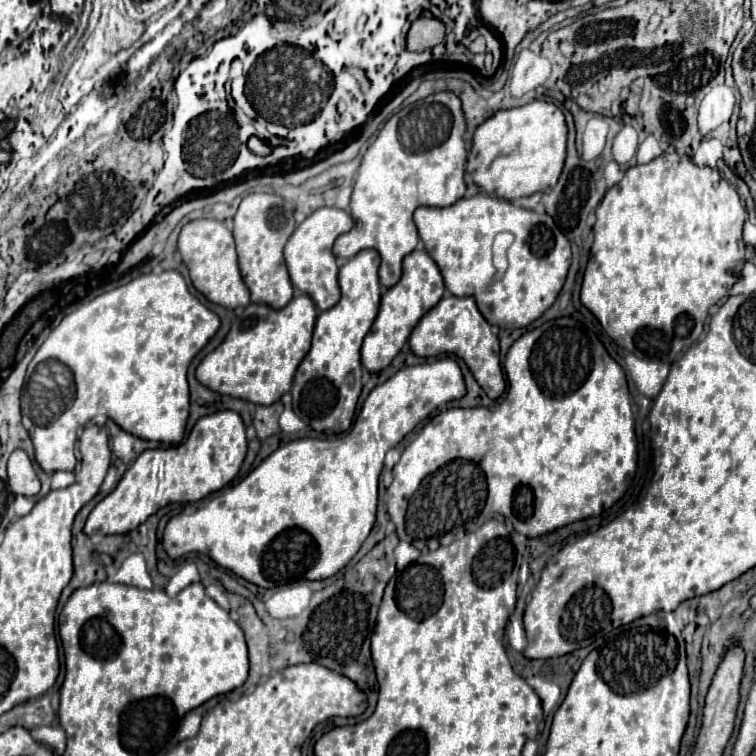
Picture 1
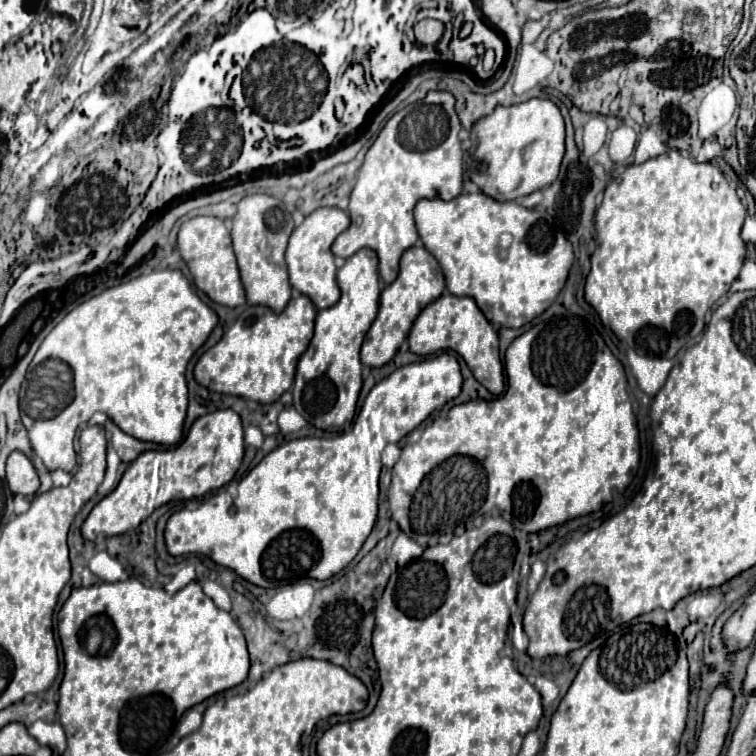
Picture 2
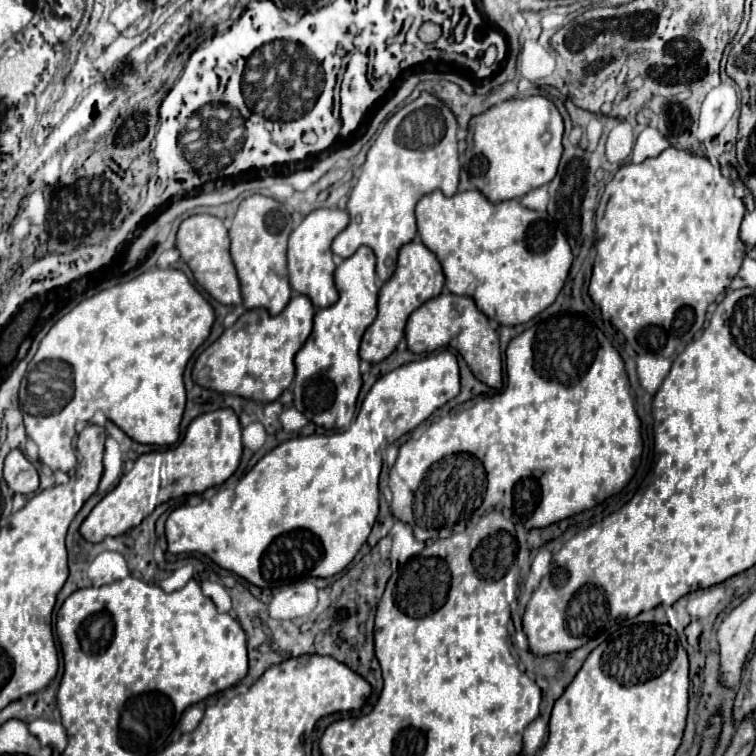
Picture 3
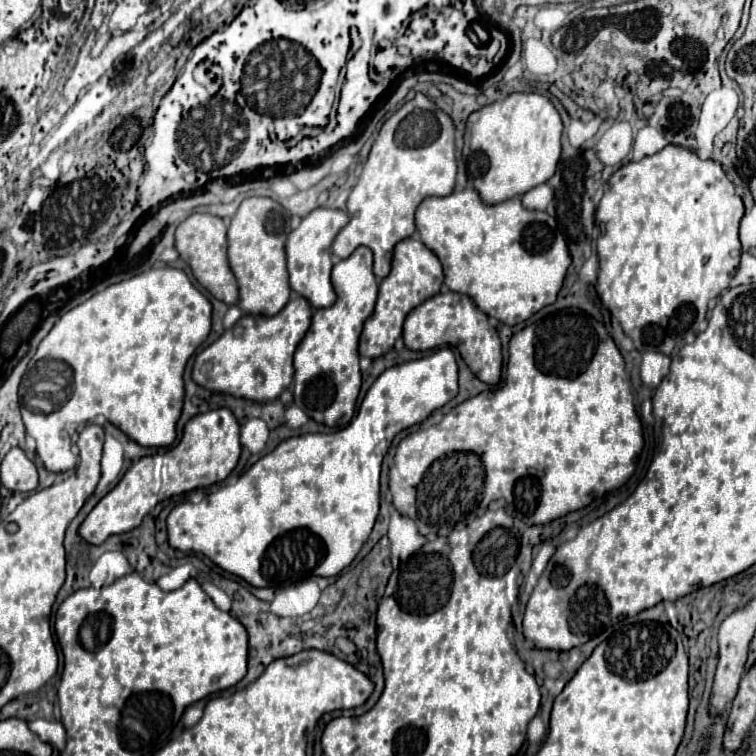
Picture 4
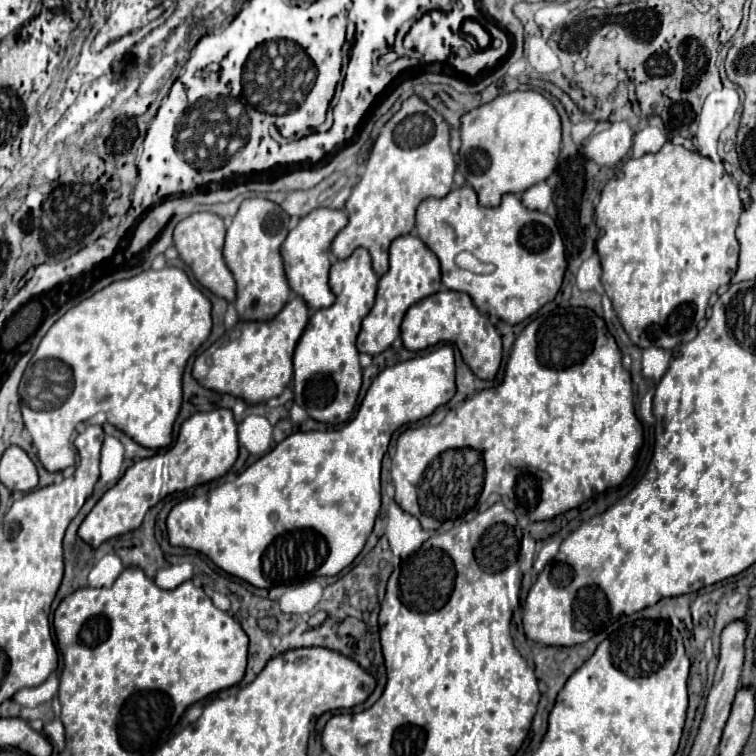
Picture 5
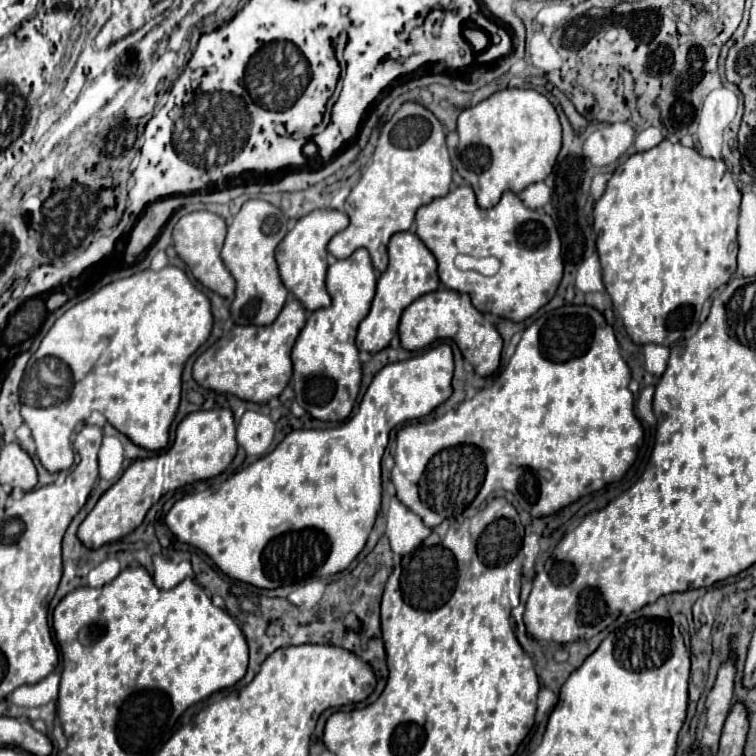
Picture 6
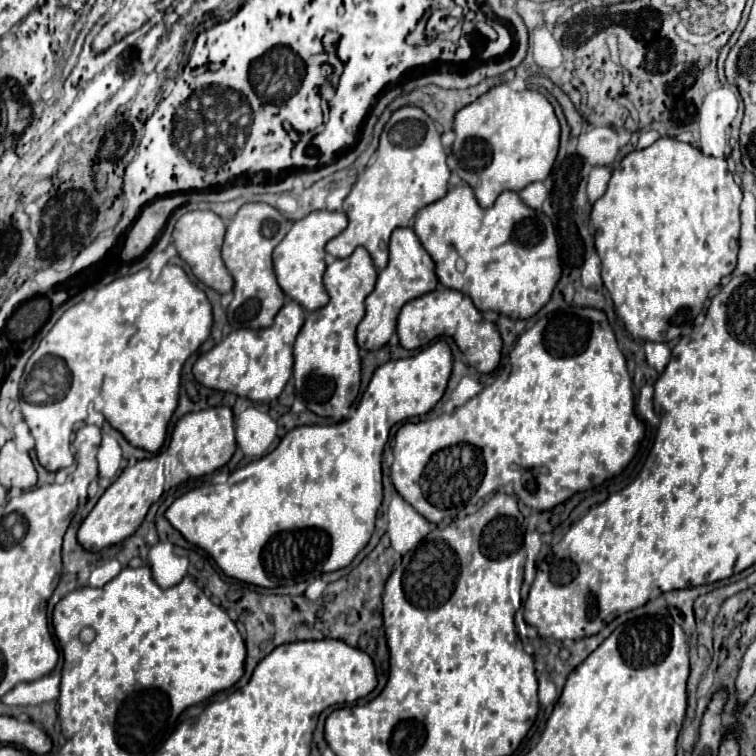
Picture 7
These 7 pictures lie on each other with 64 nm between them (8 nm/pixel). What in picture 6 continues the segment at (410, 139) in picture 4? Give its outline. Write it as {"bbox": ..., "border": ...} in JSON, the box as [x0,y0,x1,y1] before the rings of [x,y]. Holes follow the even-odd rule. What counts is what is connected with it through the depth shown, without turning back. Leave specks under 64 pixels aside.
{"bbox":[330,102,452,272],"border":[[[406,102],[384,124],[372,164],[362,174],[360,182],[346,198],[344,212],[350,216],[350,226],[330,240],[330,254],[348,258],[356,248],[366,248],[378,272],[388,266],[388,240],[392,234],[408,230],[420,206],[442,198],[450,192],[452,164],[446,148],[446,134],[438,118],[416,102]],[[420,120],[428,122],[428,130],[420,132]]]}

